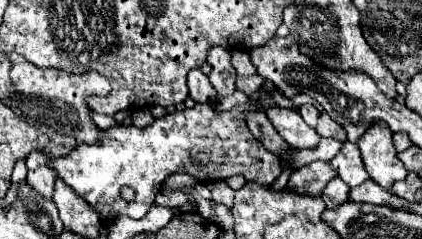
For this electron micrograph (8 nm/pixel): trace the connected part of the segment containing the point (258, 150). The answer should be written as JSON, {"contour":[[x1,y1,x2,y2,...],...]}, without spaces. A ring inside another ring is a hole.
{"contour":[[265,81,261,89,249,97,249,103,237,105,229,111,219,113,213,105,195,103,191,109,173,111,171,115,155,119,143,129,135,125,115,125,105,129,97,143,79,145,65,157,53,157,49,167,55,169,73,191,85,197,85,201,101,213,103,221,109,221,109,215,129,215,133,219,141,219,153,205,155,195,171,173,187,173,197,181,243,175,247,181,271,185,281,175,281,161,257,143,247,129,245,115,247,111,267,111,277,107,273,91,275,85],[265,157,267,161,271,157,271,163,263,163],[123,185,135,189,135,201,127,203,121,199,119,189]]}

